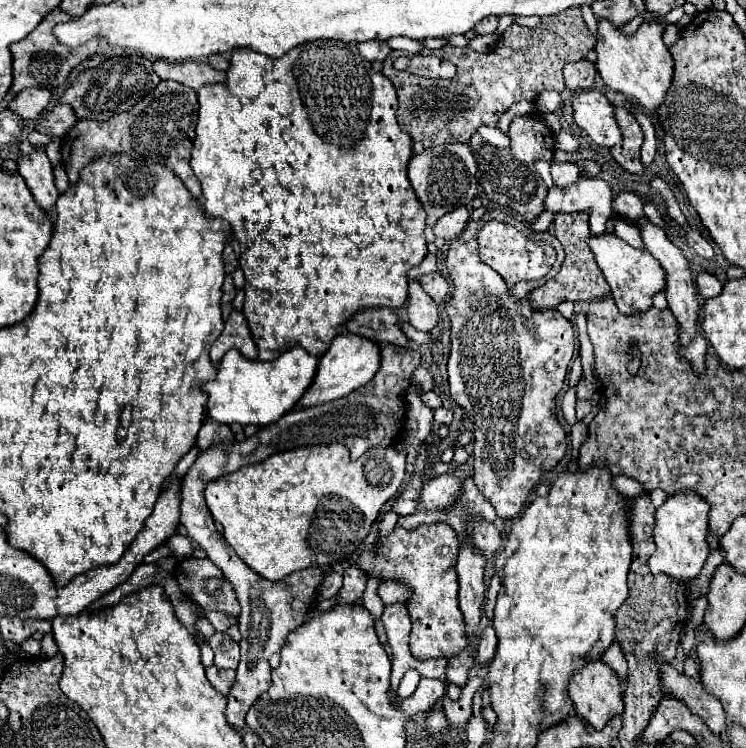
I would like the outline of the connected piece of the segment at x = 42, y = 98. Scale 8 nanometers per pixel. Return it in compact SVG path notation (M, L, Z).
M24 89L10 103L10 109L22 119L38 119L46 111L50 99L52 93L48 89Z

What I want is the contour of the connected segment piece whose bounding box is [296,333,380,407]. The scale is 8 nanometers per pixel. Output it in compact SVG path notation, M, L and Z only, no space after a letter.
M352 333L338 335L332 341L326 355L320 357L314 381L306 389L304 397L298 399L296 407L312 407L318 403L328 403L328 401L346 397L350 391L366 385L374 377L374 373L378 371L378 363L380 363L380 347L374 341L368 341L364 337L356 337Z

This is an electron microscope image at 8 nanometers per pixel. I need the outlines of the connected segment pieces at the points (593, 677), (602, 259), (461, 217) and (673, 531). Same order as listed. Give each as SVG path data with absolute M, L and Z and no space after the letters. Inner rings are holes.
M600 659L590 661L582 669L576 669L570 675L570 685L568 685L570 699L574 701L576 713L590 723L594 729L602 729L614 715L624 713L624 701L622 701L622 681L618 675L610 669L610 665L602 663Z
M600 233L588 237L588 247L592 249L598 267L602 269L610 289L612 297L622 313L642 313L652 305L652 295L656 291L662 291L666 287L664 281L664 269L660 263L646 253L644 249L634 249L626 241L622 241L616 233Z
M458 207L452 213L438 219L438 223L434 225L434 233L436 233L436 237L452 241L454 237L458 237L462 233L468 219L470 219L470 211L464 207Z
M680 491L666 499L666 503L656 511L656 527L654 527L656 551L648 559L648 567L654 575L666 573L678 581L690 581L698 577L700 569L704 567L710 555L710 545L706 541L708 511L710 505L694 491Z

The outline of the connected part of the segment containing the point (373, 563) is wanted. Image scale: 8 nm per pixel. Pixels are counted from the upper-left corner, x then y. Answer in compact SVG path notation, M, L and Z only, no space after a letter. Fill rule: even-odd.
M446 523L420 525L414 531L396 525L388 535L378 537L366 553L356 561L368 577L380 581L398 581L408 585L412 595L406 601L412 633L410 651L416 659L438 659L456 657L470 641L466 641L464 617L458 607L458 579L456 579L456 557L458 557L458 535Z

